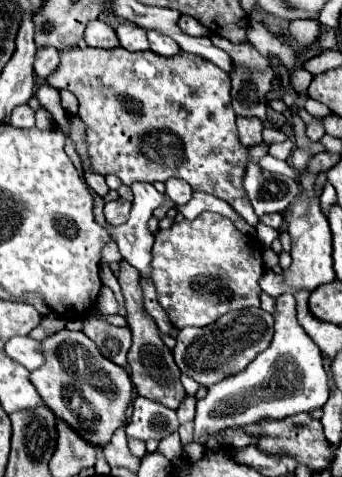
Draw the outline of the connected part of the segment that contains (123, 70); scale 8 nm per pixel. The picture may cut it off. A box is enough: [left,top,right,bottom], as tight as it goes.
[47,47,259,227]

